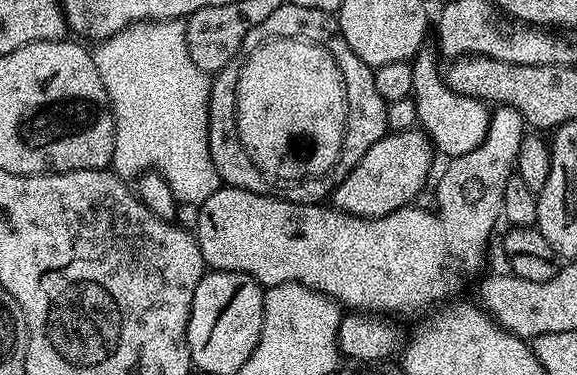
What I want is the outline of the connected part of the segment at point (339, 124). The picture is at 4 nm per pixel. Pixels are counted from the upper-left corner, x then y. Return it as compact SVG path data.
M271 33L263 37L263 41L251 48L249 59L239 58L237 77L235 77L235 115L241 117L243 143L247 147L245 157L251 169L259 175L263 195L276 195L278 199L288 199L297 189L297 133L307 133L317 139L317 155L311 161L311 185L319 181L319 171L331 165L335 155L343 157L343 149L347 143L349 117L343 113L345 101L345 79L337 55L333 49L319 41L309 39L309 35L299 33Z

